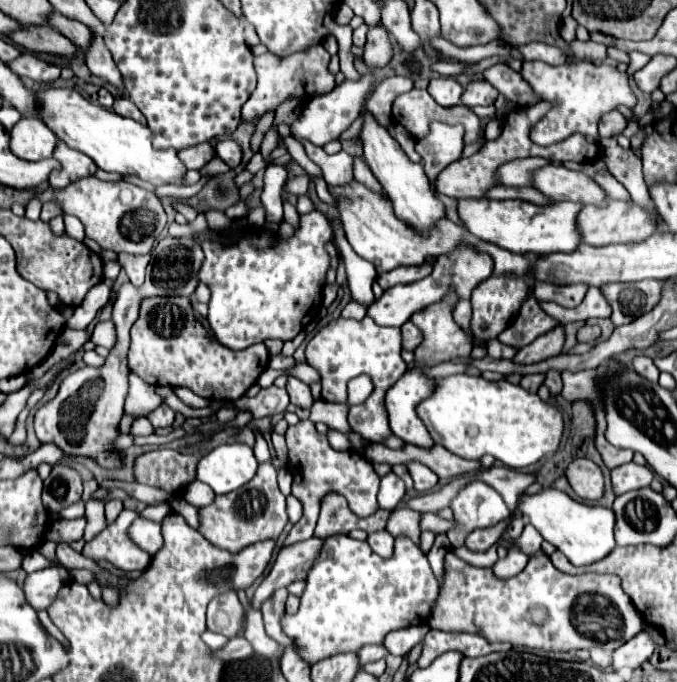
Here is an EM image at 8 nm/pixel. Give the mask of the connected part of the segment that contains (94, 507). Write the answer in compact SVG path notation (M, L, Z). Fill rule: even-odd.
M100 500L87 501L85 503L85 517L87 517L87 527L85 527L85 541L91 541L101 529L105 529L105 515L103 515L103 503Z

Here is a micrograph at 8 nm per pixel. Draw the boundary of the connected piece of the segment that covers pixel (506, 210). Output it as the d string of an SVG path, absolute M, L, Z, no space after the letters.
M465 199L459 201L459 215L465 227L479 237L481 241L493 243L497 247L507 249L509 253L527 255L533 253L537 257L547 257L557 251L575 251L581 245L581 231L577 225L577 215L583 209L581 203L551 203L551 205L535 205L519 199L505 201L487 201L487 199Z

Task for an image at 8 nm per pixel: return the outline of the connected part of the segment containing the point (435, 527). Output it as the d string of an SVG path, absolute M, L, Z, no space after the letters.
M421 513L419 525L421 525L421 531L433 531L433 533L441 533L441 531L447 531L449 527L453 527L453 521L439 519L439 517L435 517L433 513Z

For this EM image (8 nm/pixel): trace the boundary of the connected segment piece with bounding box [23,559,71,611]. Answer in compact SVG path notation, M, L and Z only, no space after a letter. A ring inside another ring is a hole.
M53 559L53 563L41 571L35 571L27 575L23 591L27 601L35 611L47 611L53 601L57 599L59 589L69 581L69 571L65 565L59 563L59 559Z

